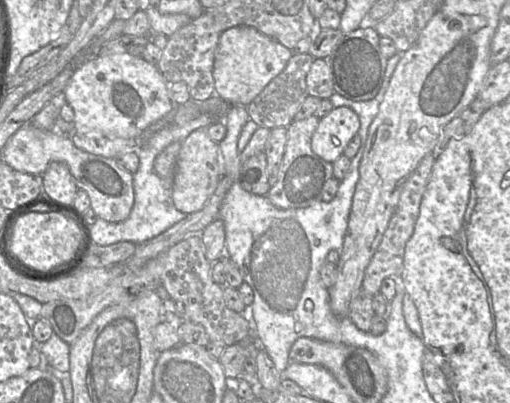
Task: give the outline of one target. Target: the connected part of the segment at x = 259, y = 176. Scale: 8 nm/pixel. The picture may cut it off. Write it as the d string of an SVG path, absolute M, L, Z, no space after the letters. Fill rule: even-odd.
M264 152L250 157L241 165L237 183L251 194L267 195L271 187L267 180L267 159Z

